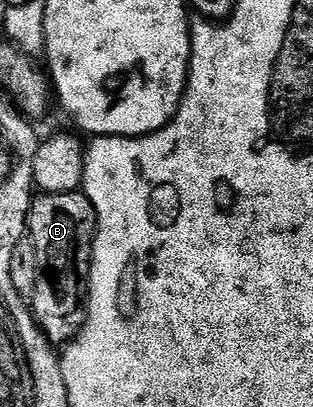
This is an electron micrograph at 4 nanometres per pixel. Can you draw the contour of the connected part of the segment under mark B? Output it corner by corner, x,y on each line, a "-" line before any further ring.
82,193
37,194
28,214
27,234
36,250
36,288
30,296
32,315
40,332
53,345
67,345
80,334
86,314
96,210

